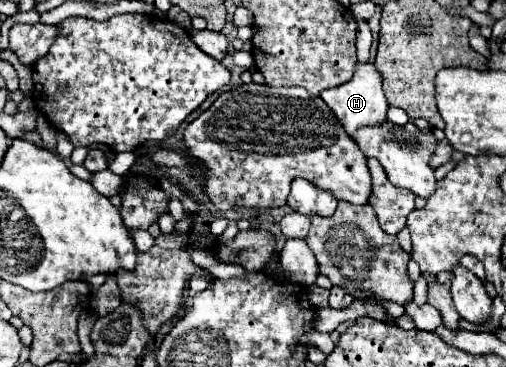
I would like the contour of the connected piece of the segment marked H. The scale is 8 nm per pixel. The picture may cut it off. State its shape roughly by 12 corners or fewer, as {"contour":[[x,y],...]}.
{"contour":[[375,65],[319,97],[349,135],[383,123],[389,103]]}

